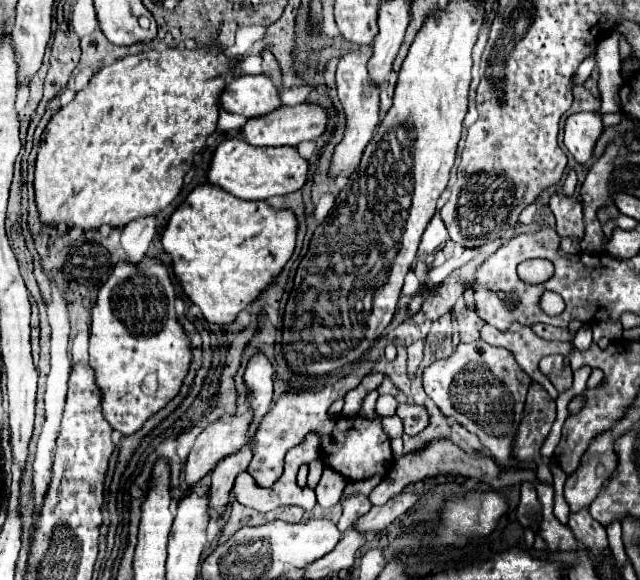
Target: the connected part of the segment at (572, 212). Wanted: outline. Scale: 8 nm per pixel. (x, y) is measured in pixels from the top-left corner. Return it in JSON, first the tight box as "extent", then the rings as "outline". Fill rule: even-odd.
{"extent":[550,193,584,239],"outline":[[[554,193],[550,197],[550,209],[556,215],[556,233],[560,237],[576,237],[576,239],[584,237],[584,215],[578,197]]]}

